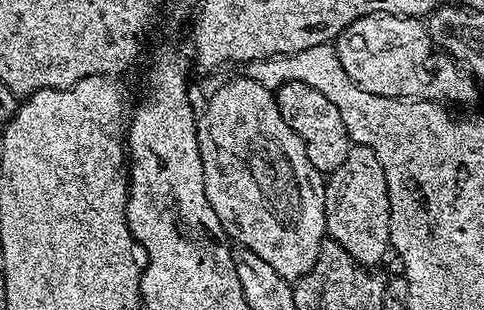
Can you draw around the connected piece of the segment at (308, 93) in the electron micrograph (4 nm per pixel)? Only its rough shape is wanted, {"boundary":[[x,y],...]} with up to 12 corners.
{"boundary":[[285,81],[274,93],[323,175],[352,144],[340,111],[316,87]]}

